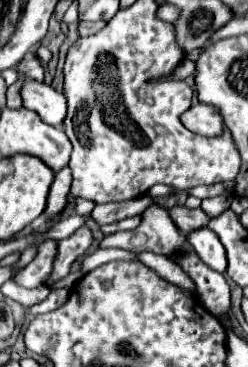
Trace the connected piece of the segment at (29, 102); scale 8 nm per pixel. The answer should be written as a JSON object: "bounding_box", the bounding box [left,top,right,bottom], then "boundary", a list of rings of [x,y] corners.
{"bounding_box":[22,79,68,127],"boundary":[[[26,79],[22,87],[22,99],[24,107],[36,111],[44,123],[52,127],[64,127],[64,117],[68,109],[64,93],[56,91],[46,83],[36,83],[32,79]]]}

